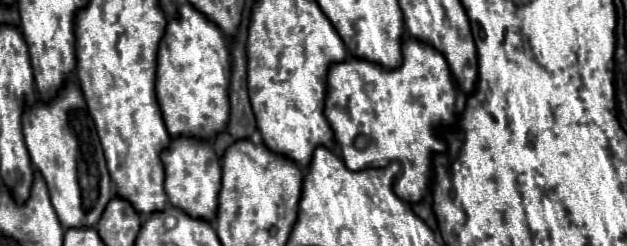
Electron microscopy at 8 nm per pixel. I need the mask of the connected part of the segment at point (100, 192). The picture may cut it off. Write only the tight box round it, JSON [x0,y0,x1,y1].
[22,80,114,228]

